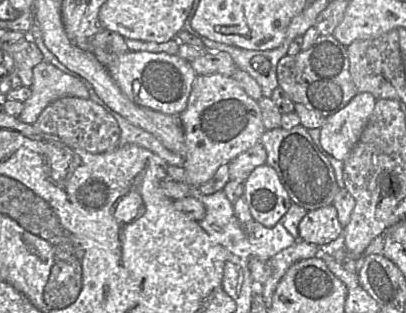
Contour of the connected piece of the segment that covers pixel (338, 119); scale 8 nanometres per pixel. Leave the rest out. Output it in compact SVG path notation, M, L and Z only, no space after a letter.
M368 92L356 94L346 106L327 116L320 127L318 145L327 154L337 160L344 161L359 140L375 107L376 98Z

